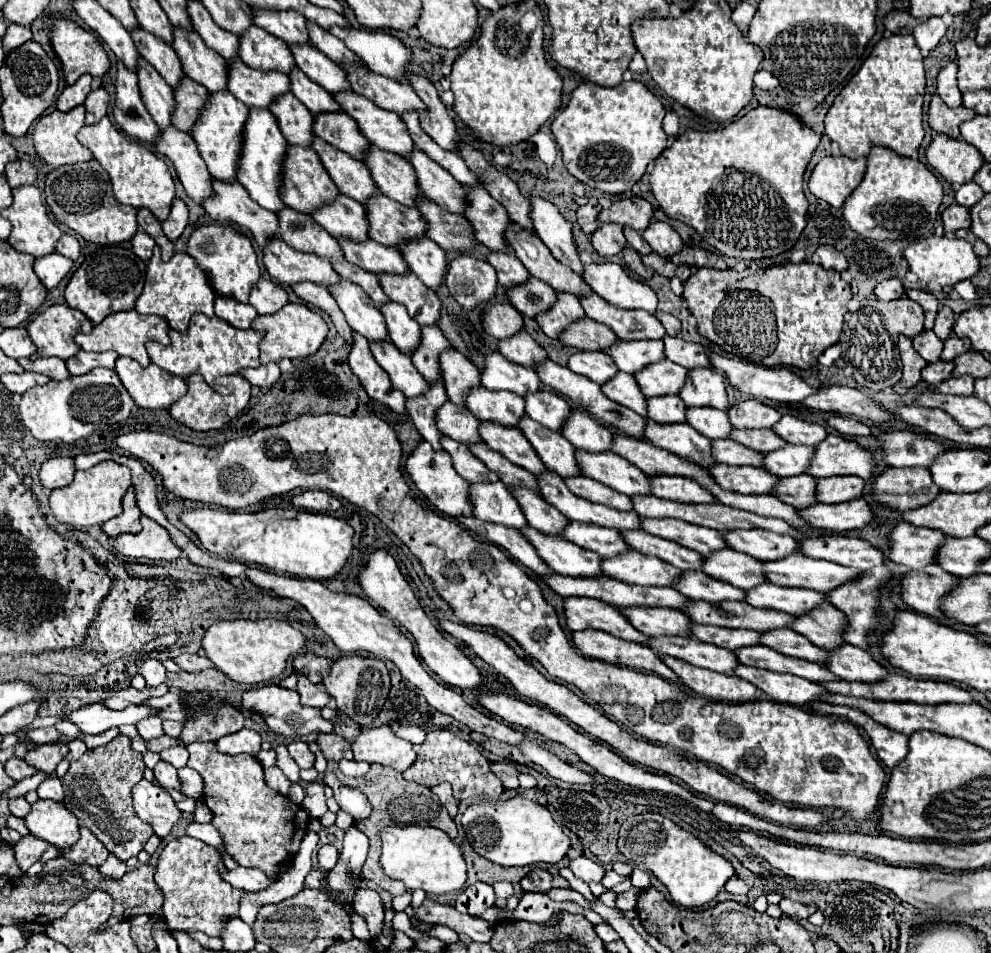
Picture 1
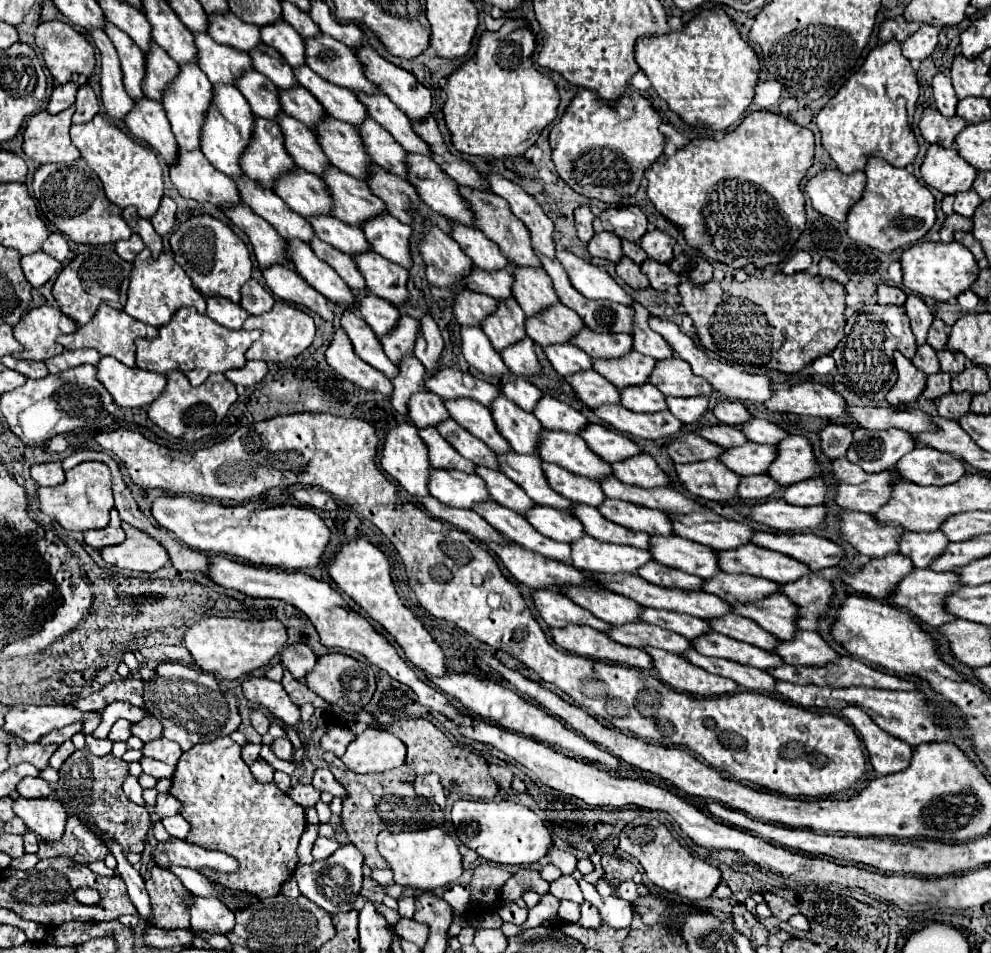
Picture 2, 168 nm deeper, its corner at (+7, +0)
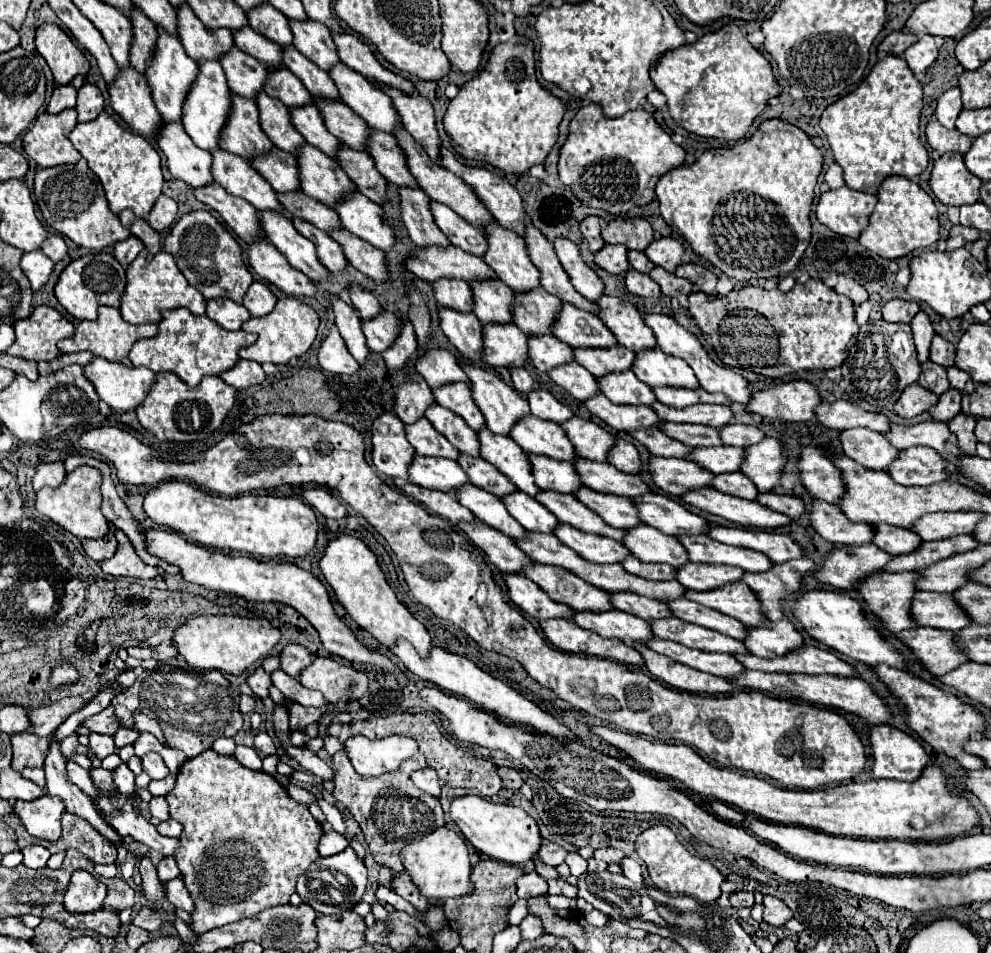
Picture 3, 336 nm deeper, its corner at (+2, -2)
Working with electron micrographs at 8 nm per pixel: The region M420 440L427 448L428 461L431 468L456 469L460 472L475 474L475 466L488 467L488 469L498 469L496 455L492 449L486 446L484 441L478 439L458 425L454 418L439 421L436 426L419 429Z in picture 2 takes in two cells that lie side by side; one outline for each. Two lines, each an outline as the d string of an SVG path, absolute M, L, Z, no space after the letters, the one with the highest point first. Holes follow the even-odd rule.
M454 418L439 421L435 428L441 437L446 439L462 457L472 461L475 466L498 469L497 453L492 452L492 449L488 448L484 441L458 425Z
M435 426L419 429L419 436L427 448L431 468L456 469L460 472L475 474L474 463L462 457L446 439L441 437Z

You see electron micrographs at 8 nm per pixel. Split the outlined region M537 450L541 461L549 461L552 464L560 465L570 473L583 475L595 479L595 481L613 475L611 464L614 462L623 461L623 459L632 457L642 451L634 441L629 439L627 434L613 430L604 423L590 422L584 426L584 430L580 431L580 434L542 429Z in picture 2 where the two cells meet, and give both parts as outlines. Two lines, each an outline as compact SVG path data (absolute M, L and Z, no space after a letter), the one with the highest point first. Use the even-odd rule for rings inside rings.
M589 422L579 435L584 439L589 451L595 453L601 461L606 461L608 464L623 461L623 459L642 451L634 441L629 439L627 434L613 430L604 423Z
M542 429L537 450L541 461L560 465L576 475L595 481L613 475L611 464L601 461L600 457L591 453L579 434Z

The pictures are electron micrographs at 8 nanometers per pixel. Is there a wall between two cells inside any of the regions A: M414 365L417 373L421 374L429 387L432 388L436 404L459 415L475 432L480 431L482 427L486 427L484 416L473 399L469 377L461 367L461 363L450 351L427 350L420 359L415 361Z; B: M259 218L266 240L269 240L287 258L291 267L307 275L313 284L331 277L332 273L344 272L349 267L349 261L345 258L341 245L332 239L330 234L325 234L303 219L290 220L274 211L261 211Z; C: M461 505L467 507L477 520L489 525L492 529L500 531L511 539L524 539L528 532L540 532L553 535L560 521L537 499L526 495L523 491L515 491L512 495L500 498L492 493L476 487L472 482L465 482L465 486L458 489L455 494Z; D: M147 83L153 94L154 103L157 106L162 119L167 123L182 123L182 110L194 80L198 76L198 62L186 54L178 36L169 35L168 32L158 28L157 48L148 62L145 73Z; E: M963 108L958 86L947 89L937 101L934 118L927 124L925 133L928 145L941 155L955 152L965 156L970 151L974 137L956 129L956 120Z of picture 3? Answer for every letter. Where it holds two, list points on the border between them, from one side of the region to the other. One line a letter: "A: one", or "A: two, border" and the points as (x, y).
A: two, border (469, 386), (462, 381), (458, 381), (432, 389)
B: two, border (292, 220), (294, 228), (313, 244), (320, 262), (331, 273)
C: two, border (501, 498), (500, 500), (508, 512), (527, 532)
D: one
E: two, border (934, 118), (947, 128), (955, 129)

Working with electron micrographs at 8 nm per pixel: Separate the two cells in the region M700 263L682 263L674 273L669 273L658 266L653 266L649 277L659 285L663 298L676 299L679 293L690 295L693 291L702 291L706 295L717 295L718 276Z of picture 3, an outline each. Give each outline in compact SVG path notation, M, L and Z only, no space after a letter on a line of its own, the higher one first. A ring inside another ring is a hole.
M703 262L700 263L682 263L678 265L674 271L677 277L685 278L694 285L694 291L702 291L706 295L717 295L715 287L717 286L718 276L710 269L704 266Z
M653 266L649 277L659 285L663 298L676 299L680 292L689 296L694 291L694 285L689 280L677 277L658 266Z

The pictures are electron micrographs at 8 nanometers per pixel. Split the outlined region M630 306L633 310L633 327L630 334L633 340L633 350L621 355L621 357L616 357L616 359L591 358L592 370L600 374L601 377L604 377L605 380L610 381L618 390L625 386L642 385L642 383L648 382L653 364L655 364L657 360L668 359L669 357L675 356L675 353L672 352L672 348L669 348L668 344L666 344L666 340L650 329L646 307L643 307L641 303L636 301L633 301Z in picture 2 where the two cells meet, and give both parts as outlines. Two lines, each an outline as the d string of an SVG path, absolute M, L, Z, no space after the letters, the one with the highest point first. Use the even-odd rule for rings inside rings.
M633 301L630 306L633 310L633 327L630 334L633 340L633 351L657 360L675 356L672 348L666 344L666 340L650 329L646 307L636 301Z
M631 350L616 359L591 358L592 370L610 381L618 390L625 386L648 382L653 364L657 359Z

